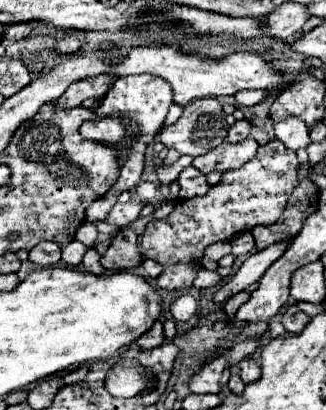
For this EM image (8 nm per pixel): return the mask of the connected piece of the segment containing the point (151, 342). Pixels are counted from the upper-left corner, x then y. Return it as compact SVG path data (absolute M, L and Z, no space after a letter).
M157 320L139 340L137 340L137 346L143 348L143 350L151 350L151 348L157 348L165 342L165 336L163 336L163 324Z

